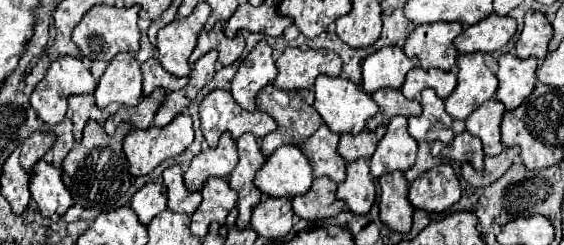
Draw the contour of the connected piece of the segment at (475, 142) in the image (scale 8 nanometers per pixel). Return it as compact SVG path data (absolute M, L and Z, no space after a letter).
M463 132L459 136L455 136L455 140L447 146L443 146L441 142L435 142L431 148L433 156L445 156L451 160L459 160L459 162L469 162L477 172L483 170L483 144L479 138L471 136L469 132Z

